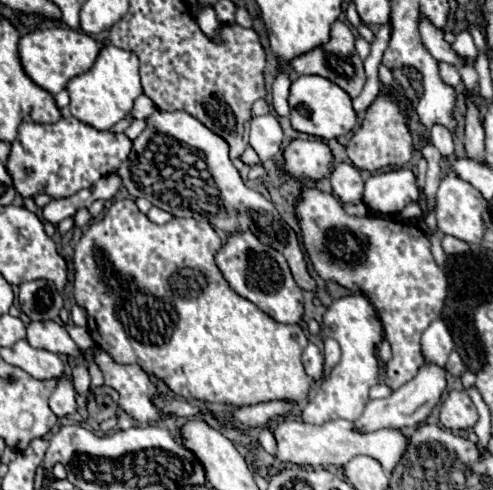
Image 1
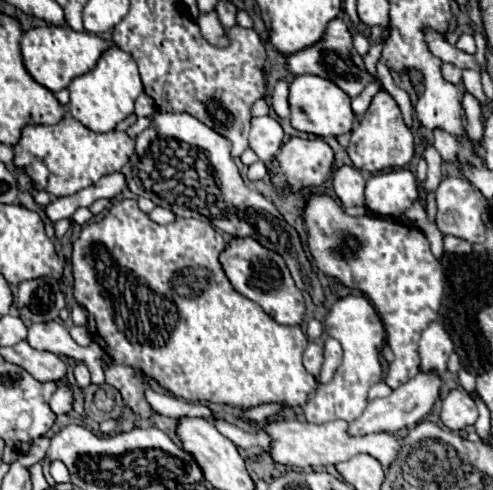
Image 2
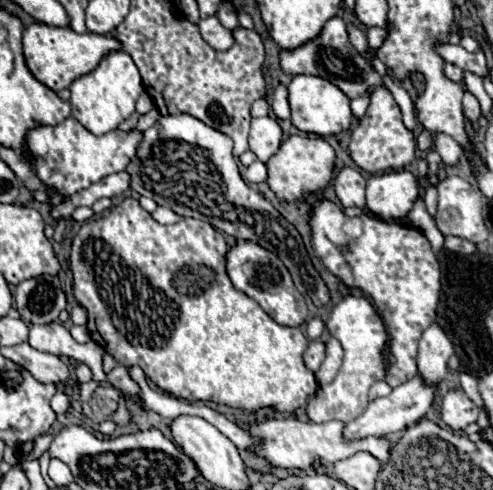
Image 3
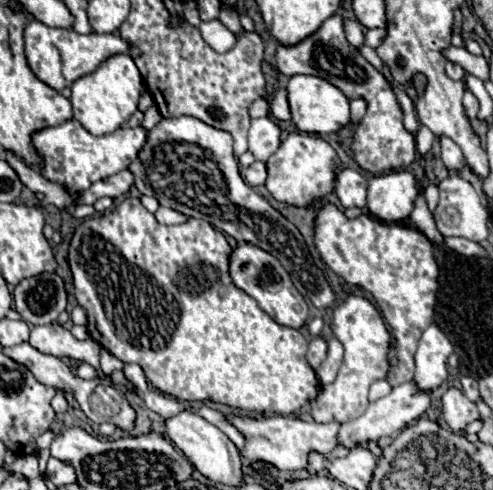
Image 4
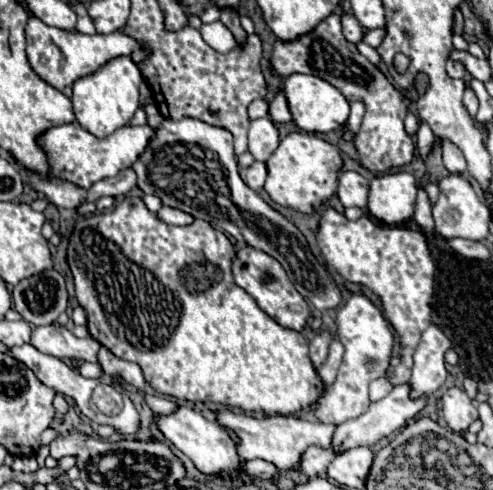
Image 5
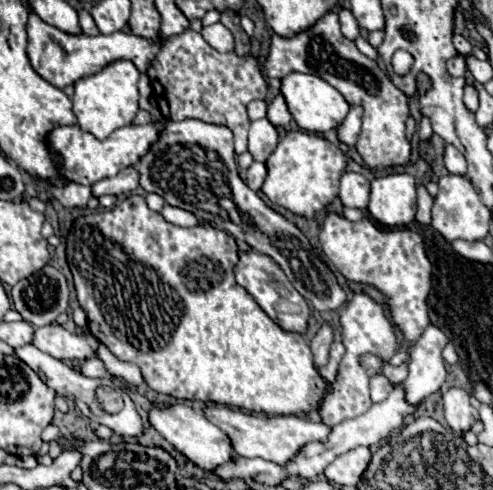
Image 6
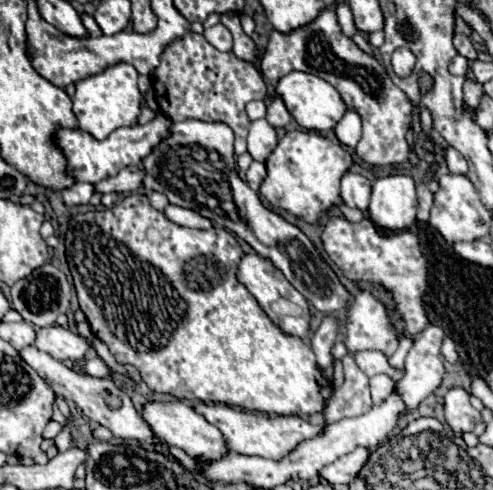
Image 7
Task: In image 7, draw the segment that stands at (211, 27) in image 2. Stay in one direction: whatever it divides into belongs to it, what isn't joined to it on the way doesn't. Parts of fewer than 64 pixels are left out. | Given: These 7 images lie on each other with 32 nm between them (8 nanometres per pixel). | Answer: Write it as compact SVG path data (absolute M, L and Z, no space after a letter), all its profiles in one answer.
M216 24L212 28L204 30L204 38L220 52L230 52L233 45L233 38L228 28L224 28L222 24Z

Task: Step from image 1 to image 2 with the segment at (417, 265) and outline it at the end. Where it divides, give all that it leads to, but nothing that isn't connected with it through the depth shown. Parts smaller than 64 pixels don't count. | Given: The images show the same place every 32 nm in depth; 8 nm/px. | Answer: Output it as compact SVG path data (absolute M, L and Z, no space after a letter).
M312 192L308 196L302 208L302 218L304 218L306 236L308 236L308 248L318 270L324 276L336 278L346 288L352 288L352 290L358 288L360 292L364 292L384 322L386 340L394 352L394 360L388 364L388 376L384 382L390 388L398 388L406 380L414 378L420 370L420 354L418 354L420 334L430 322L438 318L440 304L444 298L444 272L440 262L430 252L430 242L424 236L424 232L420 232L414 226L404 226L402 222L370 216L370 214L352 218L342 210L342 206L334 198L318 192Z

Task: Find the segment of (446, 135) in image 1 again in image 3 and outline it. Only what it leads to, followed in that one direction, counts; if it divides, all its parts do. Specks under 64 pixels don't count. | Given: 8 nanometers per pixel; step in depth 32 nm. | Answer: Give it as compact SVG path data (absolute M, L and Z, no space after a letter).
M442 132L434 134L434 148L442 156L444 164L456 164L460 160L462 148L460 144L456 144L456 140L452 140L452 136L444 136Z

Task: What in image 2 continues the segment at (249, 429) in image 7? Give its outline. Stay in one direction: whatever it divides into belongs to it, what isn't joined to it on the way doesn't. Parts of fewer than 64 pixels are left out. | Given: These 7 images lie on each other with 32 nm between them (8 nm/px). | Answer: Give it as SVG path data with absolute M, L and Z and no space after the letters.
M280 420L280 422L270 422L264 426L264 430L272 436L272 460L284 466L326 466L326 464L340 464L344 460L350 460L356 454L370 454L374 456L384 470L392 466L392 460L396 460L396 452L400 452L402 438L392 434L392 432L376 432L368 436L352 436L348 434L348 422L344 420L334 420L326 424L310 424L310 422L300 422L300 420Z

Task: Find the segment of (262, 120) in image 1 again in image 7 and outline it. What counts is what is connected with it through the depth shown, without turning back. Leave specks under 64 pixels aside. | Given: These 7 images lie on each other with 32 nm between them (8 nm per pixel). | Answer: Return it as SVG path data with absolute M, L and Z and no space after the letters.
M262 118L262 120L254 120L250 124L250 134L248 134L248 152L252 154L254 160L264 162L272 150L278 144L278 134L276 130Z

